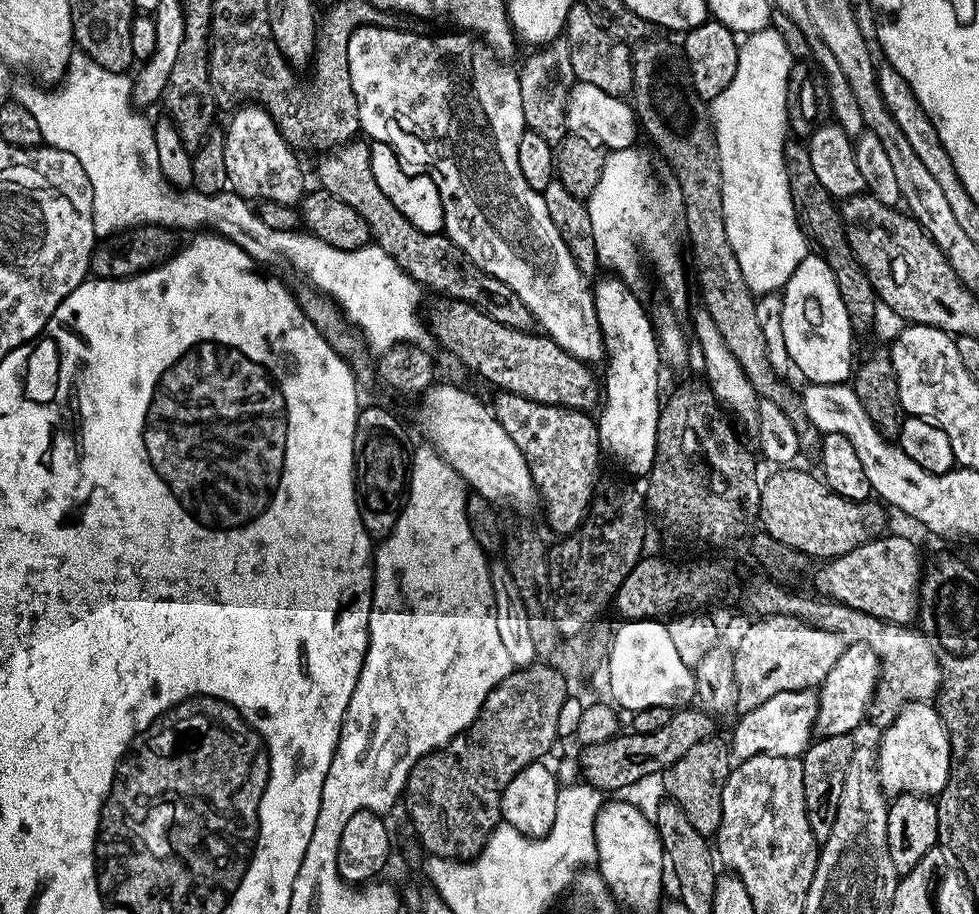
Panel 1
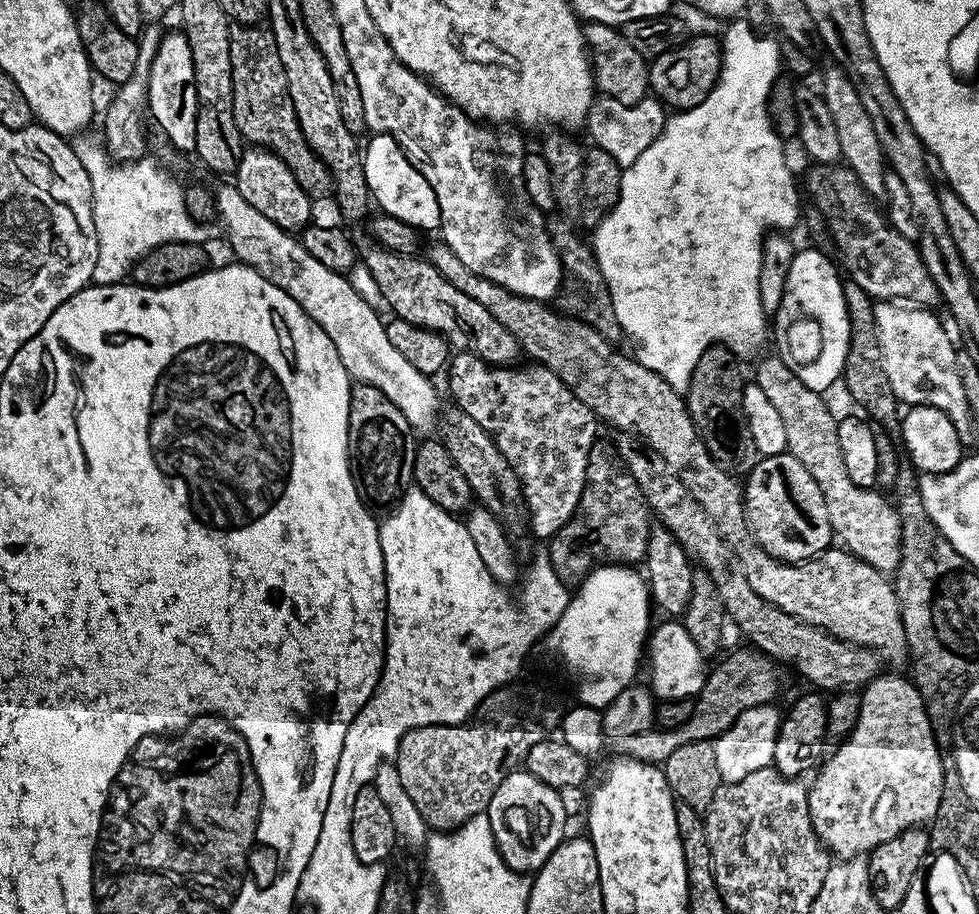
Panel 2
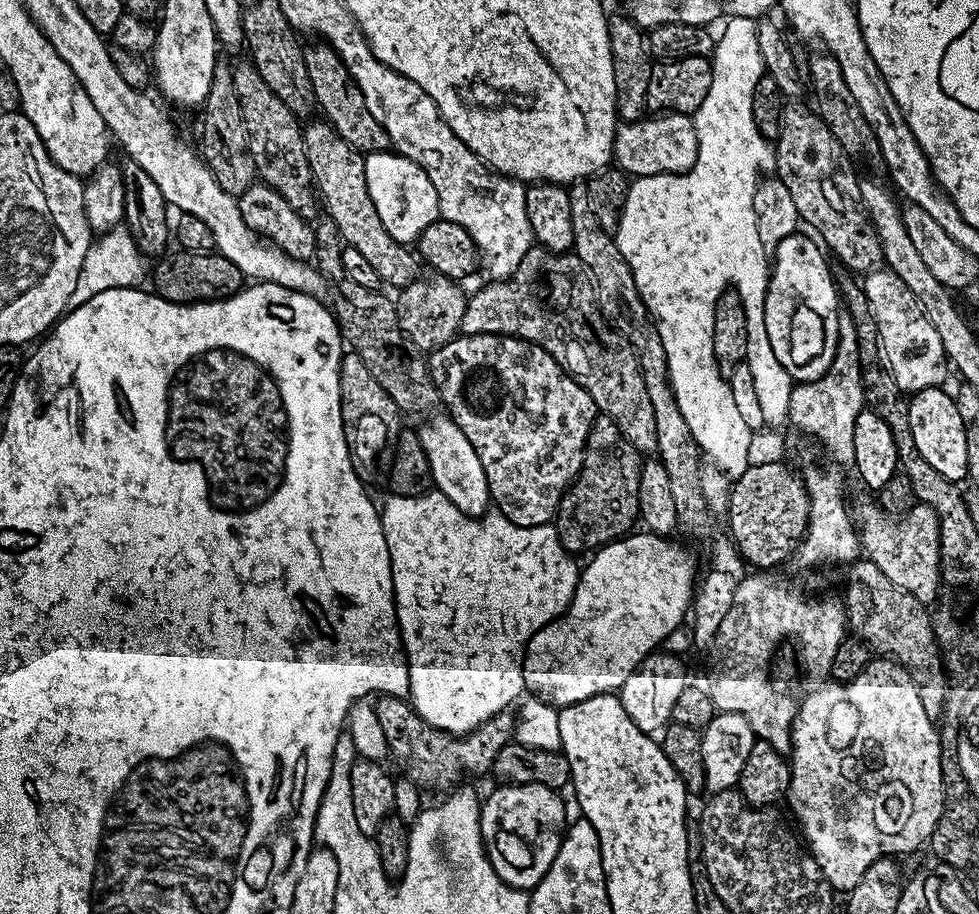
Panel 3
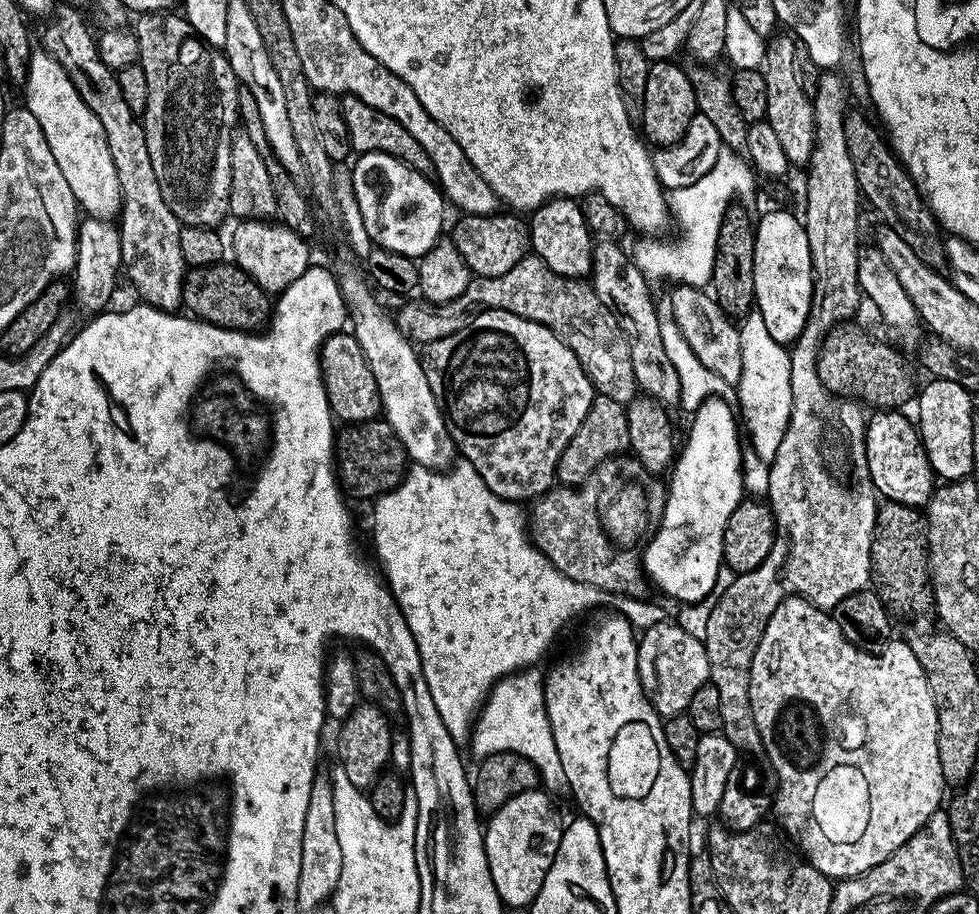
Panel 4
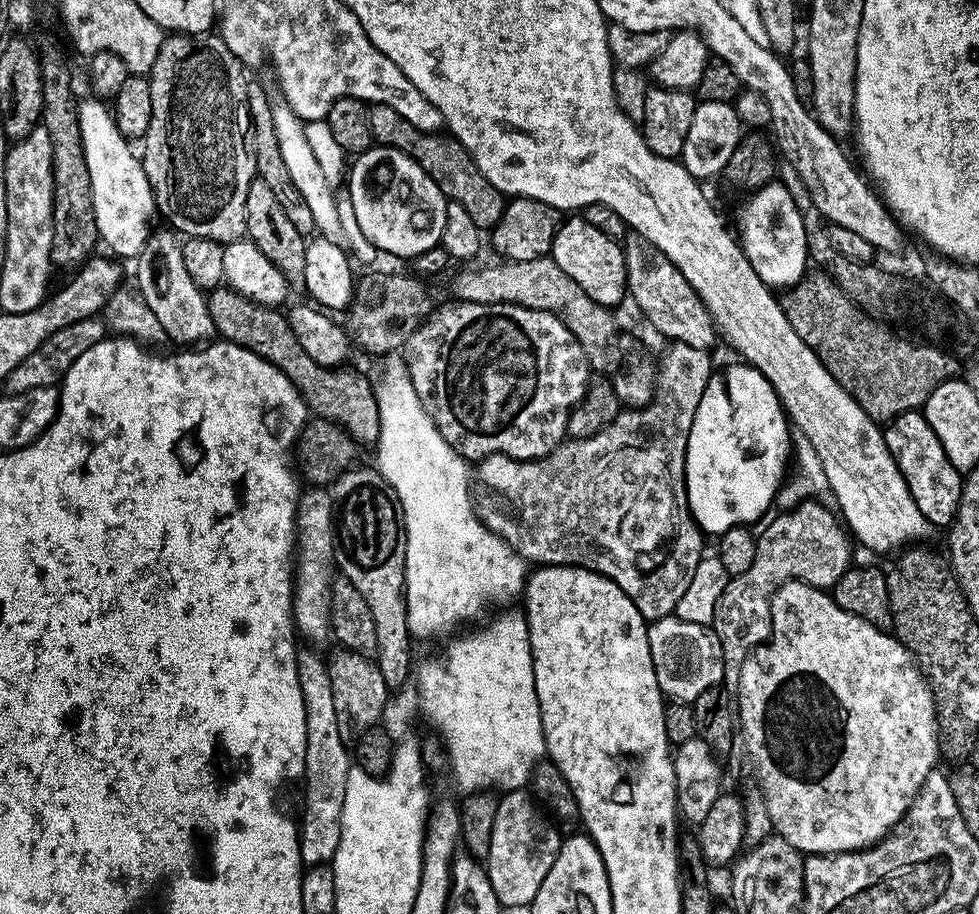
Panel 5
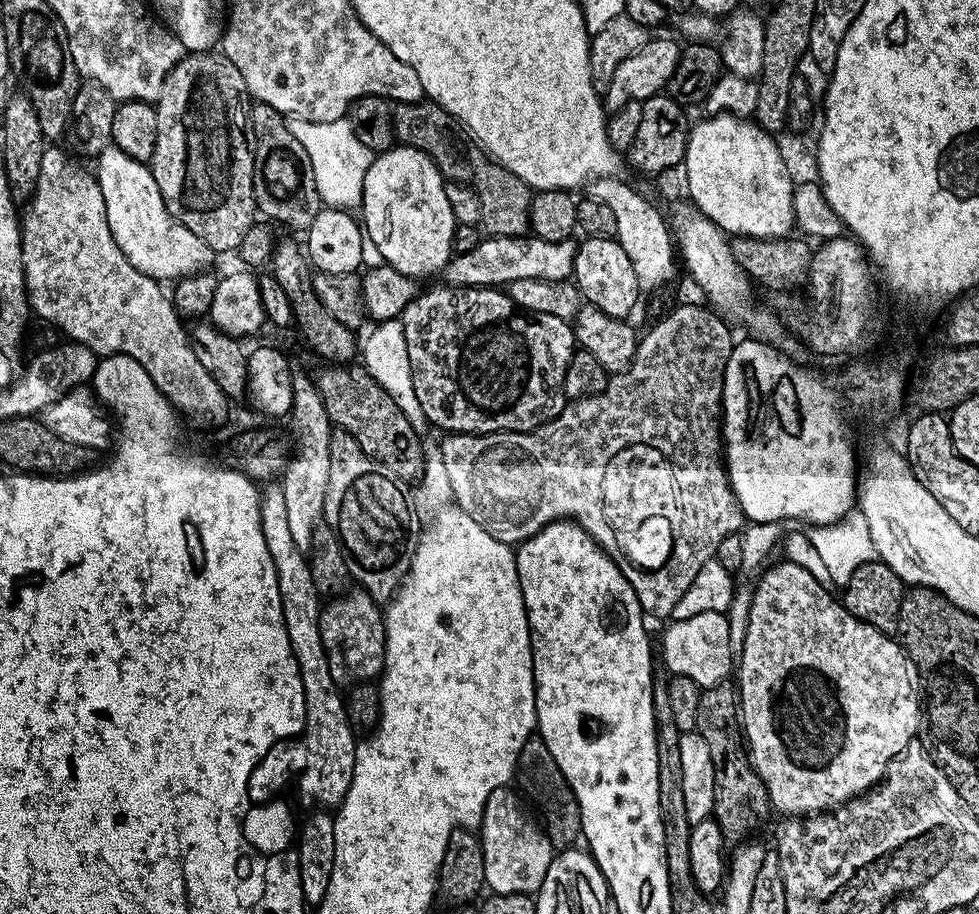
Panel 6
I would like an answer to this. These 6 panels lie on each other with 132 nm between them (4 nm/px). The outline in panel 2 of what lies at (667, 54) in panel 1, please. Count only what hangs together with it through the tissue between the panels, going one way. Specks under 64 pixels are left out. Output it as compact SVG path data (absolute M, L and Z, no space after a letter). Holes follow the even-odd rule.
M779 354L771 355L759 357L754 382L762 386L766 398L770 398L782 417L789 454L798 458L798 462L810 470L810 478L818 482L818 490L822 490L822 498L826 498L826 514L830 514L835 539L853 556L865 560L879 572L895 573L900 567L902 550L902 526L895 503L879 496L882 495L879 491L854 486L850 474L846 474L846 462L842 462L842 446L838 446L838 420L832 417L825 397L802 383L802 378L786 366Z

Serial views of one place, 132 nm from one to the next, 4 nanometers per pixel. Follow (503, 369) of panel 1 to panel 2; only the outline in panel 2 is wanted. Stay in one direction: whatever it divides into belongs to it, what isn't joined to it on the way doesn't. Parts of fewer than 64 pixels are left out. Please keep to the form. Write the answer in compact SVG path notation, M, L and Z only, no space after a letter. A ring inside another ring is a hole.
M368 234L356 236L354 248L366 270L370 270L374 282L378 282L380 299L392 307L391 315L395 319L437 332L456 352L469 352L488 364L512 366L519 361L516 359L522 356L521 346L509 330L485 306L452 286L427 258L403 256L386 250Z

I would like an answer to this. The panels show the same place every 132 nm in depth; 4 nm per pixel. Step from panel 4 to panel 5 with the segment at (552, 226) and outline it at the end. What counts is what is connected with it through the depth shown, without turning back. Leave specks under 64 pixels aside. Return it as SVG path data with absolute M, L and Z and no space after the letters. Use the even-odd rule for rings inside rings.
M583 215L573 216L576 216L573 220L565 219L554 234L550 253L552 261L562 266L562 270L566 270L566 274L570 274L570 278L574 278L574 282L578 282L578 286L582 286L582 290L586 290L586 294L594 298L594 302L598 302L603 308L615 309L615 304L620 299L625 299L628 291L624 249L617 241L602 234L602 230L590 226L590 222L586 222Z

